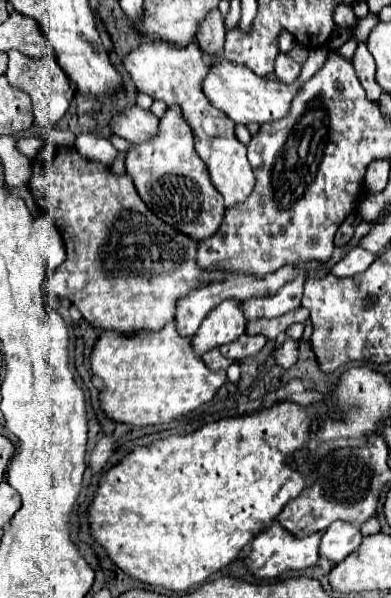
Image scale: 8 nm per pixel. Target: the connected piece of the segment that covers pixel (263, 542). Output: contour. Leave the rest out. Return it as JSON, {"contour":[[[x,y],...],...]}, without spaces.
{"contour":[[[276,521],[268,527],[262,529],[262,533],[258,533],[254,537],[254,541],[250,543],[250,551],[244,559],[244,567],[248,569],[248,573],[254,575],[254,579],[258,581],[272,581],[278,579],[280,575],[288,573],[288,571],[300,571],[300,569],[308,569],[312,565],[316,565],[318,561],[318,541],[320,541],[322,533],[314,533],[310,537],[294,537],[290,533],[286,533],[286,529],[282,529]]]}

